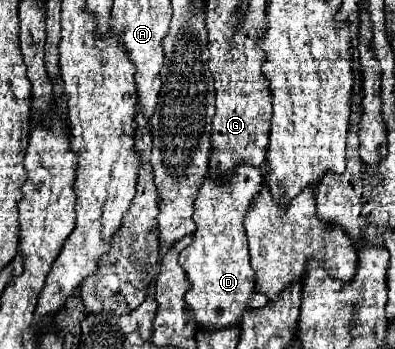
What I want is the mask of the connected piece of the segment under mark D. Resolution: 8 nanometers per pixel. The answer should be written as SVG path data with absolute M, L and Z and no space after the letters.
M241 165L235 171L235 175L229 179L205 177L199 197L195 199L193 219L197 223L197 231L193 235L193 243L179 253L179 265L185 269L187 279L191 283L191 289L185 293L185 303L189 305L193 313L193 321L197 329L201 331L241 325L241 317L247 311L257 311L267 305L267 297L261 293L255 293L255 287L253 287L255 273L249 265L249 247L247 247L247 237L245 237L245 227L243 227L243 219L247 217L247 211L251 209L255 197L259 195L261 185L263 185L263 171L259 167Z

